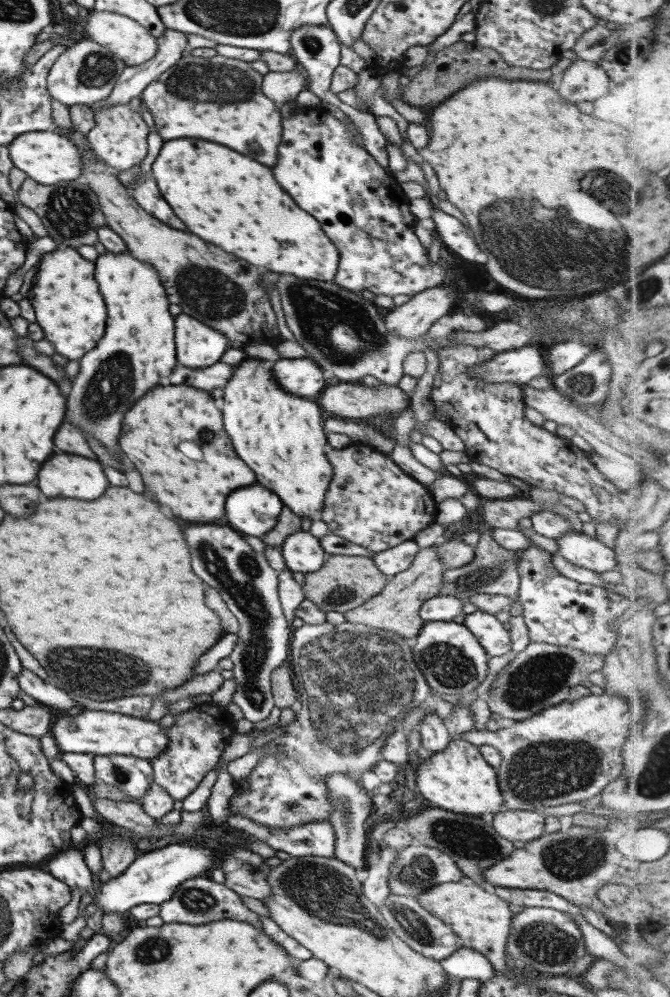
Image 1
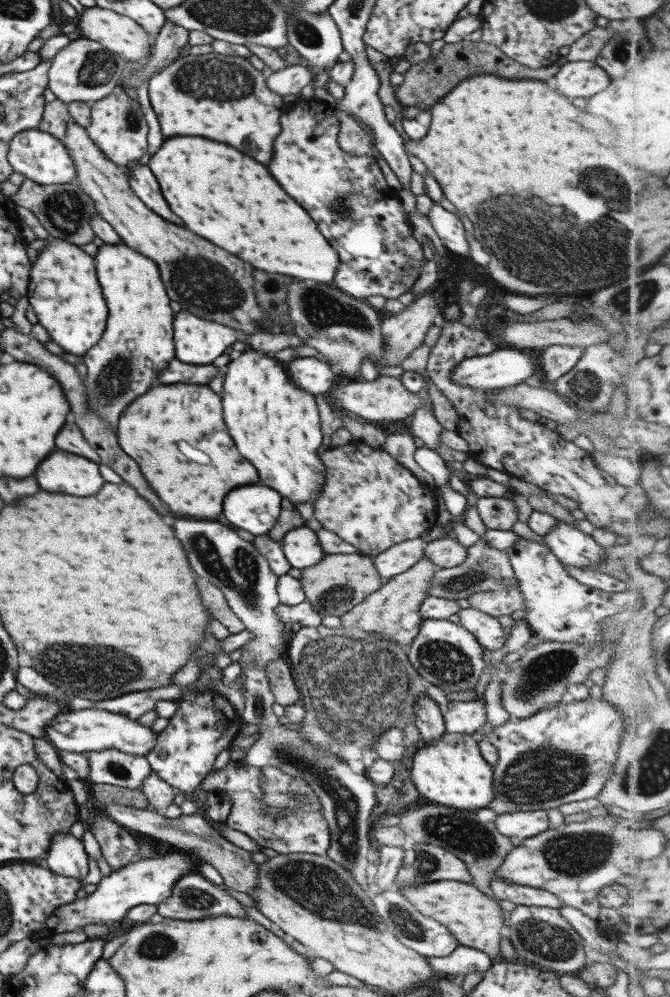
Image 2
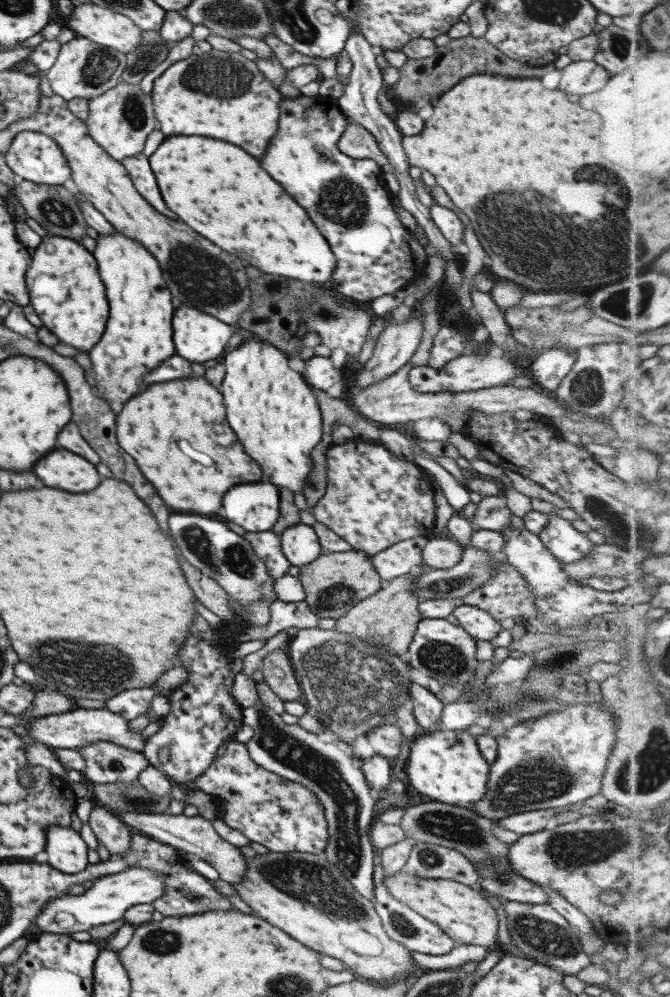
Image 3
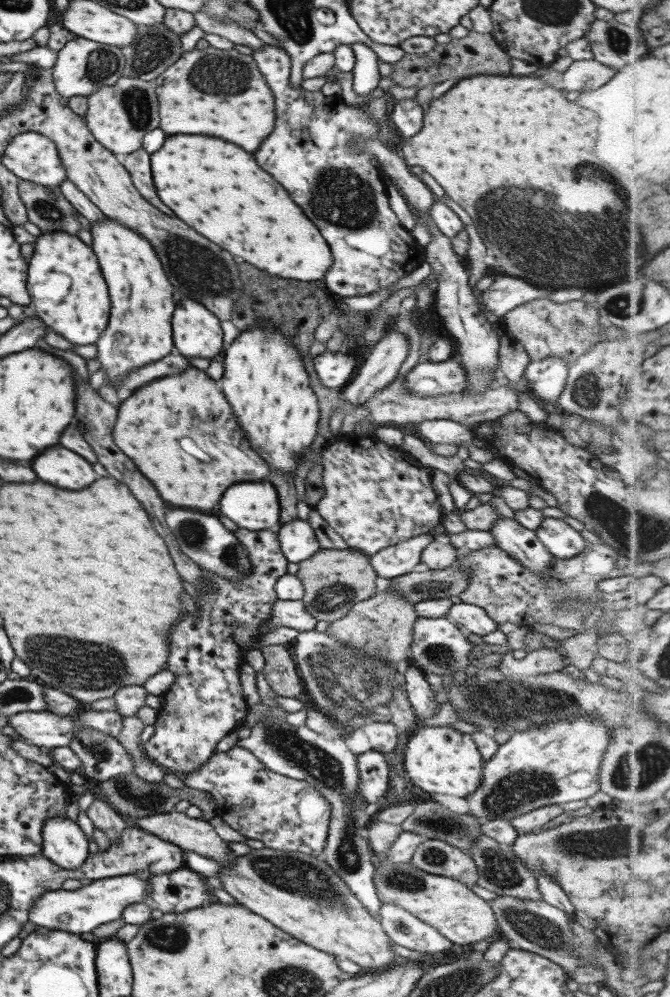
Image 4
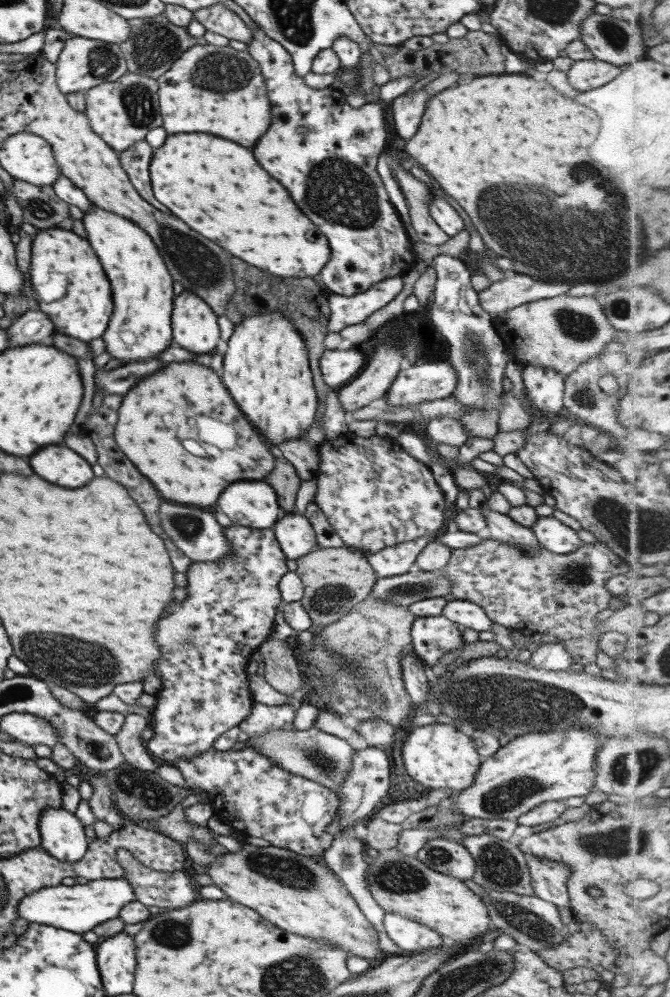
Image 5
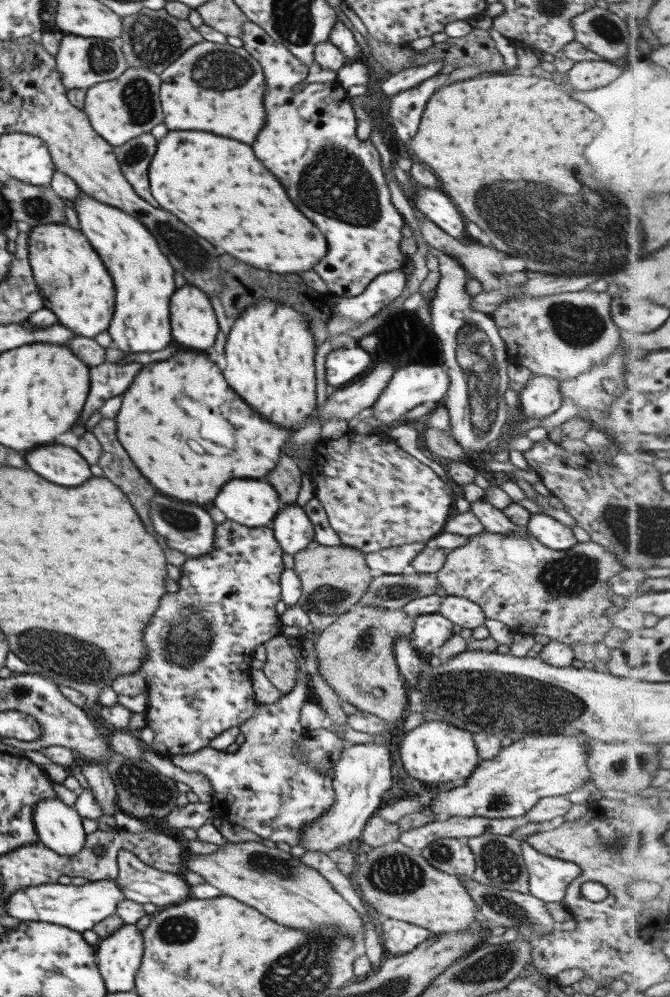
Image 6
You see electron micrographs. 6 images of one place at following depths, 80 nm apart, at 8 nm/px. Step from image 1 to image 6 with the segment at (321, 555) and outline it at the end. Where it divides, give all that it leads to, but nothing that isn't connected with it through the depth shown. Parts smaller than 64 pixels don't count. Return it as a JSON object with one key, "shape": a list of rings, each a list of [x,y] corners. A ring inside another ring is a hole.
{"shape":[[[297,503],[283,505],[274,514],[269,527],[282,552],[291,556],[303,550],[314,539],[311,521]]]}

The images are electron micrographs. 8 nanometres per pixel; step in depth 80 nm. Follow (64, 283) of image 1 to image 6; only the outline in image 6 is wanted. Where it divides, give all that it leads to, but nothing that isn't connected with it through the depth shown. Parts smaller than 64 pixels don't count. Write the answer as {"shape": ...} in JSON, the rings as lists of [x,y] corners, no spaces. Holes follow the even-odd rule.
{"shape":[[[41,224],[28,233],[28,263],[32,280],[44,295],[44,306],[57,317],[57,323],[75,336],[92,338],[107,330],[114,311],[115,290],[112,278],[99,255],[80,230],[65,224]]]}

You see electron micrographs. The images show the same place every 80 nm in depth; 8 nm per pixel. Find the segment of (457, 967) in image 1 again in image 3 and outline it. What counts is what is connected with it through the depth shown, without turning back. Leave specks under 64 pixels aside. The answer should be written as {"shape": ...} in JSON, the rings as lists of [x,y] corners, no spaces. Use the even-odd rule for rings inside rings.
{"shape":[[[460,944],[454,946],[447,954],[431,956],[421,952],[409,951],[415,965],[423,970],[447,970],[463,966],[465,962],[481,962],[487,949],[477,944]]]}

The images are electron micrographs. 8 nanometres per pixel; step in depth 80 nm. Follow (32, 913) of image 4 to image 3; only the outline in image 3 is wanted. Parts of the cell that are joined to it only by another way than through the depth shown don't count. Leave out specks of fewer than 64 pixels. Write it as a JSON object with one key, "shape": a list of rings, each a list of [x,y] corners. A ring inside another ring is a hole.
{"shape":[[[129,866],[117,874],[107,874],[96,878],[90,888],[83,893],[71,895],[69,893],[49,899],[34,920],[42,932],[55,934],[71,934],[85,932],[94,926],[107,925],[123,917],[125,910],[135,904],[151,904],[163,892],[162,878],[166,874],[159,874],[155,870],[144,867]]]}

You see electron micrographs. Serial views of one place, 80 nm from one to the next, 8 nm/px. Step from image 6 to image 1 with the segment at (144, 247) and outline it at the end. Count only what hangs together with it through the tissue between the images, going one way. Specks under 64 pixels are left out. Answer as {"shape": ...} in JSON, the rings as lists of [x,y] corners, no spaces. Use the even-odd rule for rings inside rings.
{"shape":[[[105,251],[98,255],[94,262],[94,280],[106,306],[105,334],[93,350],[88,350],[78,360],[79,372],[71,379],[66,396],[65,414],[73,418],[73,424],[65,420],[55,432],[53,444],[61,452],[96,460],[84,439],[84,435],[89,434],[101,440],[100,443],[113,456],[123,458],[117,448],[121,414],[127,412],[149,388],[169,376],[176,362],[173,352],[174,320],[168,311],[168,300],[157,271],[127,252],[113,254]],[[127,368],[131,370],[129,378]]]}

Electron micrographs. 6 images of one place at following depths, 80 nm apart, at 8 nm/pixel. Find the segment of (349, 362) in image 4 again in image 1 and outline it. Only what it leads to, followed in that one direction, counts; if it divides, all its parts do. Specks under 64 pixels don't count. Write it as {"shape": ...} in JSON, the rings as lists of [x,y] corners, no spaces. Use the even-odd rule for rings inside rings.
{"shape":[[[307,357],[277,359],[270,368],[276,383],[298,397],[314,399],[325,387],[322,370]]]}

